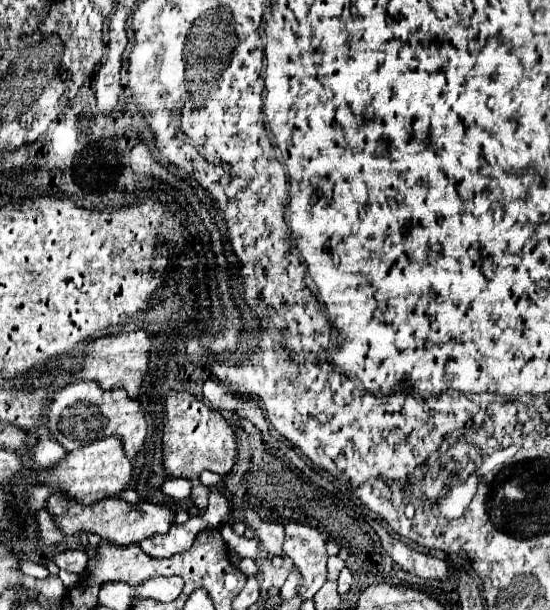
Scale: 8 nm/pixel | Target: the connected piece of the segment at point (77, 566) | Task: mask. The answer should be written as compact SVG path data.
M71 549L55 555L55 563L59 569L65 569L69 573L81 575L87 567L87 553L83 549Z

